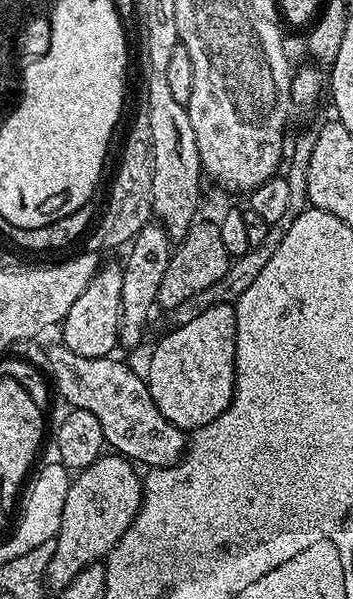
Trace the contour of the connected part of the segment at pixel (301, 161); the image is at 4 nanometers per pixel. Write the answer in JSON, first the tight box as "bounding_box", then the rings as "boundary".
{"bounding_box":[143,128,318,343],"boundary":[[[315,128],[308,129],[302,132],[292,145],[292,161],[287,162],[287,171],[284,171],[286,182],[288,183],[288,209],[284,211],[282,218],[278,219],[275,224],[270,225],[269,231],[264,237],[263,243],[255,245],[244,256],[235,258],[225,273],[223,280],[217,280],[216,283],[206,288],[204,291],[198,291],[191,298],[184,299],[179,306],[163,309],[155,312],[149,321],[147,321],[146,333],[143,340],[148,343],[156,343],[160,338],[167,337],[178,327],[184,327],[191,320],[195,320],[203,311],[214,305],[228,305],[238,301],[240,295],[248,289],[249,284],[253,282],[264,271],[264,266],[272,259],[273,252],[280,247],[281,240],[288,233],[292,224],[296,221],[299,215],[303,212],[309,201],[307,199],[307,179],[308,179],[308,163],[311,162],[312,153],[315,150],[316,139],[318,132]]]}

